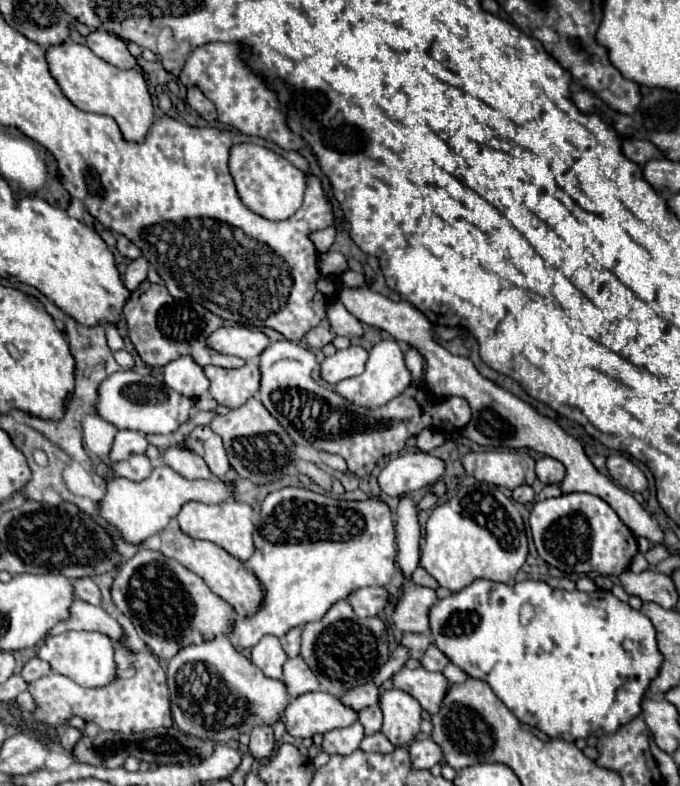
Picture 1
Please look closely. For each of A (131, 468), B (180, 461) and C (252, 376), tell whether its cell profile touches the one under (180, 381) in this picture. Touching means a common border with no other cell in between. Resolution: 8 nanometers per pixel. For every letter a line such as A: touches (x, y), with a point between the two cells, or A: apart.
A: apart
B: apart
C: touches (207, 378)

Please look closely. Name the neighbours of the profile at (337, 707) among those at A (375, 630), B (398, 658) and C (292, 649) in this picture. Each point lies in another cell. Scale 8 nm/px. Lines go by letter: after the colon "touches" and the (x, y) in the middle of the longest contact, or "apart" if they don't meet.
A: touches (329, 693)
B: apart
C: apart

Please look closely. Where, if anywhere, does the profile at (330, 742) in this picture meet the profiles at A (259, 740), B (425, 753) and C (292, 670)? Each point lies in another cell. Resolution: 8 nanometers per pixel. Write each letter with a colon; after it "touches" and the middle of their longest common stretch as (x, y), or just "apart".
A: apart
B: apart
C: apart

